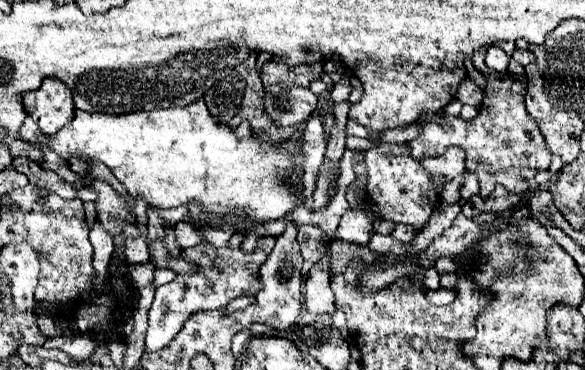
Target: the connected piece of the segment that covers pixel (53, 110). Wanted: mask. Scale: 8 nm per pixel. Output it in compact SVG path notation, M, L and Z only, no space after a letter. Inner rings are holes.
M46 78L34 92L24 94L24 108L28 116L48 136L56 134L74 118L74 100L70 88L56 78Z

